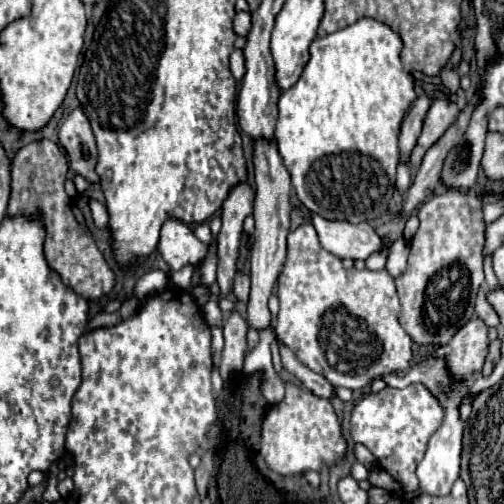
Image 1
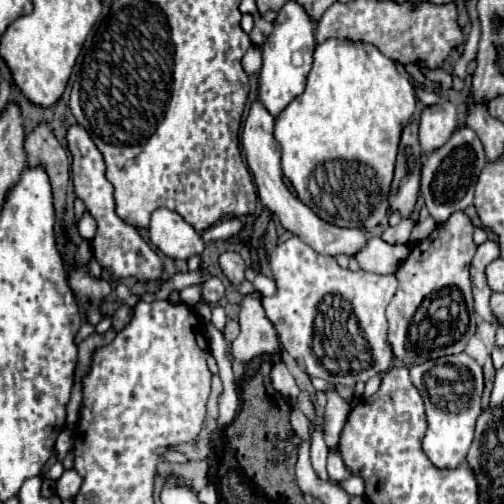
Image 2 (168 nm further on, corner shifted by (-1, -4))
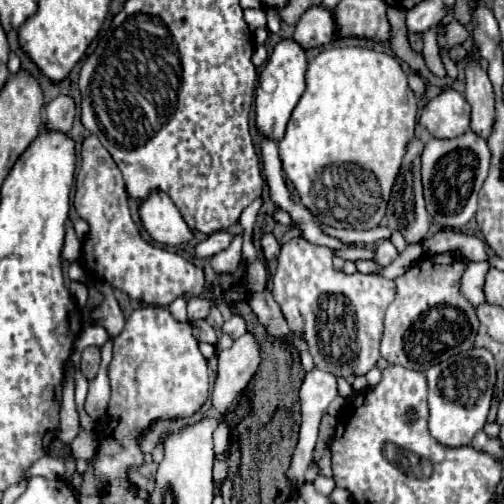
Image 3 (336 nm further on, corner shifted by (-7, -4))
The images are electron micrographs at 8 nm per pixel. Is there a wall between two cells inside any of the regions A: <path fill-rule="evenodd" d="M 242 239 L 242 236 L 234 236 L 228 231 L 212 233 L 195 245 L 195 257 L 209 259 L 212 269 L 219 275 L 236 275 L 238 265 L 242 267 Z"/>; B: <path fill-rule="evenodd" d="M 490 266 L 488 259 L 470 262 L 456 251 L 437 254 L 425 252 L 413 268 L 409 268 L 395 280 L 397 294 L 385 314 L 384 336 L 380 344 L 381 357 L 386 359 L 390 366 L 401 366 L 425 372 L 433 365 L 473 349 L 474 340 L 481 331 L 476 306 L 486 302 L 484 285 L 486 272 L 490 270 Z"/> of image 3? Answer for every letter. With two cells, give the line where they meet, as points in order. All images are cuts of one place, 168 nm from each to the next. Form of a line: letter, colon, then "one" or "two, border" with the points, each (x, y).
A: two, border (235, 236), (225, 248), (208, 258)
B: two, border (470, 262), (460, 276), (459, 290), (475, 306)

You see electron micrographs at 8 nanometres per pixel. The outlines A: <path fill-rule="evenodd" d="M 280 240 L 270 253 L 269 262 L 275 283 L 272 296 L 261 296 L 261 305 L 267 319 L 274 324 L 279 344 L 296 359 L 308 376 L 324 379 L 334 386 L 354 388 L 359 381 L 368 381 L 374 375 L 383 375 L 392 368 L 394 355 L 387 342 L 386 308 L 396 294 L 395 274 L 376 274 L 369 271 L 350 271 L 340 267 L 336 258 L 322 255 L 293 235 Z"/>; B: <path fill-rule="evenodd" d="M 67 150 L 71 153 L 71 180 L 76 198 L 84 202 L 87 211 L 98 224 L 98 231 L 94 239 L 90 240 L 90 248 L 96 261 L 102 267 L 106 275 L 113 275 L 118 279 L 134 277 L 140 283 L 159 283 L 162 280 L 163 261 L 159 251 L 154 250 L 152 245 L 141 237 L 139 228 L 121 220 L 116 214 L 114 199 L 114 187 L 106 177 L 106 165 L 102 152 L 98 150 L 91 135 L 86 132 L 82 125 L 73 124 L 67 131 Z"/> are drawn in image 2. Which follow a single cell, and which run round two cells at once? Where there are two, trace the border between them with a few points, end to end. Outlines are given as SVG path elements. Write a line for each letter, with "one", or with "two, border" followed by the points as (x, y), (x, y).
A: one
B: one

